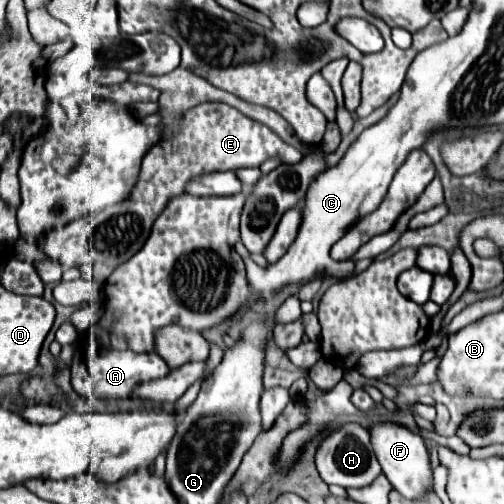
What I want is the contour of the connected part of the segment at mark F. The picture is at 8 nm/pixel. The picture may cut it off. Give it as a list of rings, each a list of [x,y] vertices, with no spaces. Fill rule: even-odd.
[[[378,421],[370,423],[368,427],[370,433],[370,443],[374,447],[376,459],[382,465],[382,473],[388,477],[392,487],[400,491],[408,499],[416,499],[420,495],[426,495],[432,491],[432,467],[430,467],[430,457],[424,445],[424,439],[410,431],[408,427],[394,423],[394,421]]]

